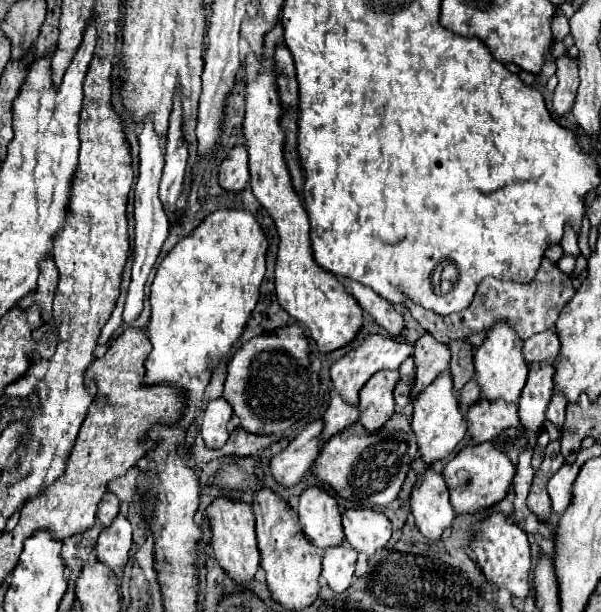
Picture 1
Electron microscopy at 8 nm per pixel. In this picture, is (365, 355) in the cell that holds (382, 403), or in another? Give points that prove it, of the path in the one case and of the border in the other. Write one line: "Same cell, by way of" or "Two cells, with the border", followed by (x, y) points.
Two cells, with the border (357, 406), (359, 401), (360, 389), (364, 387), (364, 385), (368, 382), (368, 379), (371, 379), (376, 373), (379, 373), (380, 371), (398, 370)

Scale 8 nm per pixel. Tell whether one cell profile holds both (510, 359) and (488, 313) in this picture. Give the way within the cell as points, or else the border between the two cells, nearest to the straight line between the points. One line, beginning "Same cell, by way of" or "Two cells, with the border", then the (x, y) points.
Two cells, with the border (475, 350), (480, 347), (486, 335), (499, 322), (504, 322), (507, 326), (512, 327), (517, 338), (520, 338), (522, 341)

